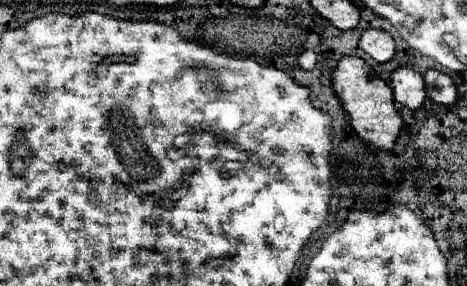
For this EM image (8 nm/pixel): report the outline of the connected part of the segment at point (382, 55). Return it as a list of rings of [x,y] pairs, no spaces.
[[[366,29],[360,37],[360,47],[378,63],[386,63],[394,55],[394,39],[380,29]]]

